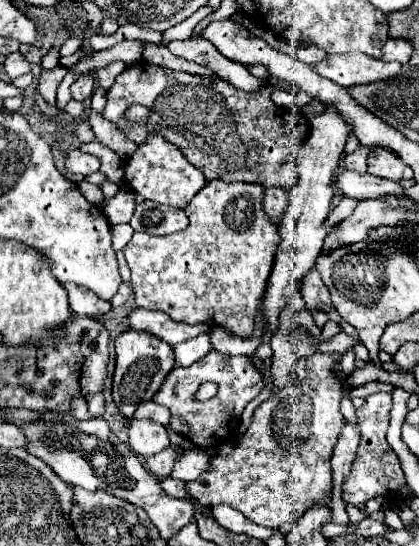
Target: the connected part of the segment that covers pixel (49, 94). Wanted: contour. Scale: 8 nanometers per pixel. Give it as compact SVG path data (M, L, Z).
M58 65L58 67L52 69L52 71L42 71L38 89L40 89L40 93L42 93L42 97L44 97L44 101L46 101L48 105L54 105L54 103L56 103L56 89L58 89L58 85L62 83L64 75L66 75L66 69L64 69L62 65Z

